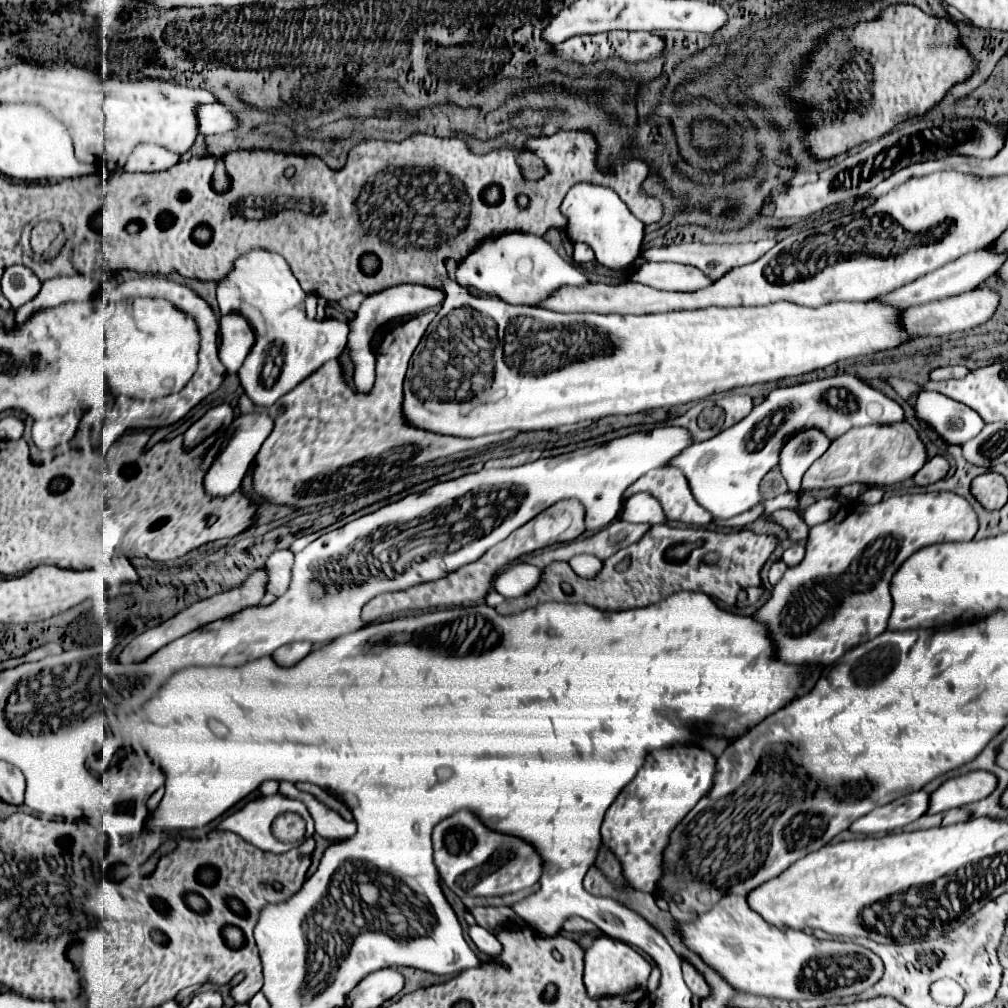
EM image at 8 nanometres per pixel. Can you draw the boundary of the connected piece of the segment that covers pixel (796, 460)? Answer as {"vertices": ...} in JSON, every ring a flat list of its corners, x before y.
{"vertices":[[817,428,799,430,787,438,779,452,779,468,791,492,799,490,799,480,803,472,819,458,819,454,825,454,829,444,831,442,827,434]]}

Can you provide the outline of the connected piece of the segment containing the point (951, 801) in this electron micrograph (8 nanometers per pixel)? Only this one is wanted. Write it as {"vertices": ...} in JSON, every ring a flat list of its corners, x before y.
{"vertices":[[967,772,963,776,949,778,929,796,927,814,945,812,951,808,961,808,965,804,977,802,995,790,995,776,991,772]]}

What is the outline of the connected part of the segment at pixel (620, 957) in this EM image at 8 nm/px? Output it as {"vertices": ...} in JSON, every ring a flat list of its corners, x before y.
{"vertices":[[595,938,593,944,585,950,583,982,585,982,587,994,591,998,623,996,623,994,637,990,637,988,645,990,649,974,651,974,651,964,625,942,619,942,613,938]]}

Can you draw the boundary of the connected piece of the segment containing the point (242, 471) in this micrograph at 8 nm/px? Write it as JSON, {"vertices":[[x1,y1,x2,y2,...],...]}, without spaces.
{"vertices":[[245,414,245,416,239,416,237,420,233,420,229,430,227,430,227,446,221,446,217,458,213,460,211,468,207,470,205,480,203,480,203,488,211,496,233,494,241,486,241,480,247,474,249,464,253,462,255,454,259,452,261,444,271,434,271,430,273,430,273,420,267,414]]}

